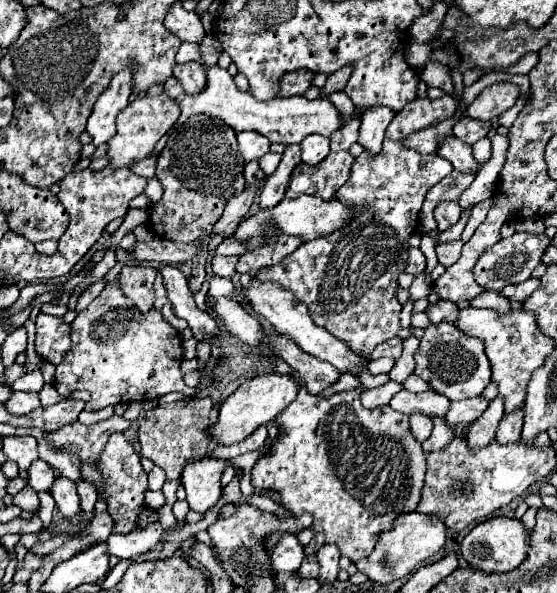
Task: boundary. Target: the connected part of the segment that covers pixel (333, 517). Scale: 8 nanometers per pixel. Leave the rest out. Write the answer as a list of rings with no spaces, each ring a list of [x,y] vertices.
[[[302,386],[296,400],[276,418],[276,422],[280,422],[280,440],[272,444],[272,454],[270,456],[264,456],[262,460],[258,460],[258,464],[252,468],[252,484],[256,488],[274,488],[278,490],[280,498],[282,498],[282,506],[294,514],[300,514],[300,512],[312,512],[314,516],[314,532],[322,530],[326,534],[326,542],[332,542],[340,548],[340,554],[342,556],[348,556],[352,562],[358,562],[360,558],[366,558],[376,542],[378,542],[378,536],[386,530],[390,530],[394,526],[394,520],[400,516],[400,514],[408,514],[408,512],[414,512],[418,502],[420,502],[420,490],[424,486],[424,474],[426,474],[426,456],[422,452],[422,444],[412,436],[410,432],[410,424],[408,424],[408,416],[406,414],[400,414],[400,412],[394,412],[390,406],[384,406],[384,408],[374,408],[374,410],[364,410],[362,404],[360,404],[360,392],[358,390],[346,390],[346,392],[340,392],[340,394],[334,394],[330,398],[320,398],[318,396],[312,396],[306,392],[306,388]]]

